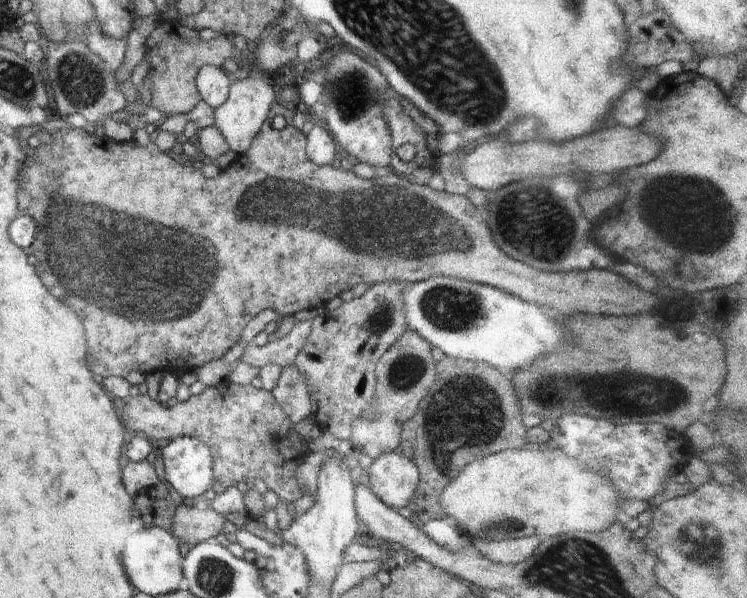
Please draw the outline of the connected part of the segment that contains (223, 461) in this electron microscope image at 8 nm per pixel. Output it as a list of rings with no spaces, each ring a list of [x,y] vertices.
[[[225,380],[180,403],[162,405],[138,393],[128,396],[124,404],[121,422],[134,432],[146,434],[150,441],[193,437],[206,444],[212,456],[213,478],[224,489],[236,487],[239,482],[263,480],[286,504],[303,496],[297,469],[310,454],[309,446],[296,432],[295,424],[283,414],[270,391]]]

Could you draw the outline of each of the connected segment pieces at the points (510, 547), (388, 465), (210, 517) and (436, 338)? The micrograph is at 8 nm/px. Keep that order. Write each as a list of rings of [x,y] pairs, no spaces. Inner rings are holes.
[[[530,536],[530,538],[497,542],[474,541],[474,546],[483,556],[491,560],[514,565],[530,558],[541,542],[538,536]]]
[[[393,451],[381,453],[367,469],[369,487],[375,496],[394,510],[406,507],[415,496],[419,471],[411,459]]]
[[[182,504],[177,506],[170,532],[178,542],[202,543],[214,540],[222,533],[225,521],[225,517],[211,507],[198,510],[196,507]]]
[[[440,274],[423,281],[405,284],[403,295],[407,329],[416,332],[431,346],[437,346],[448,357],[454,356],[474,362],[478,360],[498,370],[516,372],[522,366],[532,364],[536,358],[549,356],[562,344],[562,328],[556,322],[550,322],[550,312],[490,285]]]

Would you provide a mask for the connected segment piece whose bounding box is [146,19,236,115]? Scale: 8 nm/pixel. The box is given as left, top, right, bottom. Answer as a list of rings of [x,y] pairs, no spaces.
[[[180,20],[161,21],[148,36],[146,55],[151,65],[152,107],[168,114],[188,114],[202,100],[196,86],[195,78],[200,68],[214,66],[220,68],[227,58],[234,58],[234,44],[226,35],[218,34],[215,39],[200,39],[198,31],[182,26]]]

